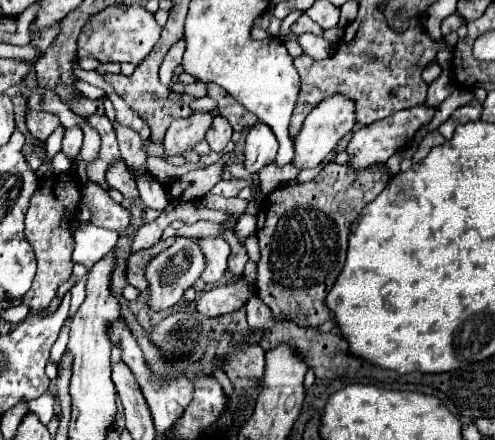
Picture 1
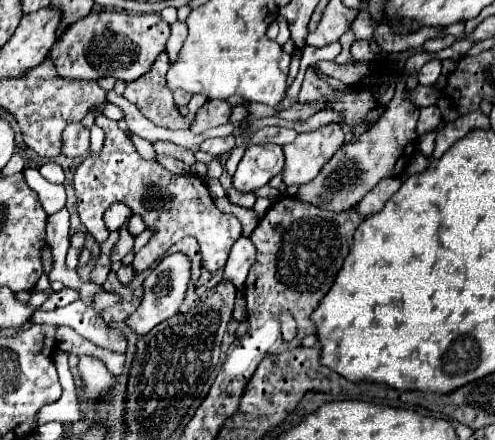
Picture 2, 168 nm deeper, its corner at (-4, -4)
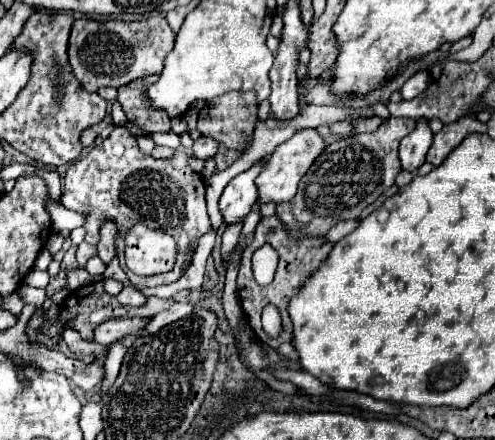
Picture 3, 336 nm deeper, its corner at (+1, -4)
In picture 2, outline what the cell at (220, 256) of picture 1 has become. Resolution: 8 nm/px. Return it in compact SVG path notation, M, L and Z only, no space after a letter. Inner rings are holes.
M98 115L96 125L106 133L106 147L98 157L86 157L74 173L78 213L86 231L92 233L98 242L104 242L110 234L103 220L104 211L114 201L122 201L132 209L132 213L144 219L146 227L156 229L154 237L134 255L136 273L148 269L184 235L196 237L202 251L202 267L206 271L216 273L224 269L234 241L242 235L240 221L234 215L218 211L206 185L196 175L180 177L170 173L156 161L142 159L116 121Z

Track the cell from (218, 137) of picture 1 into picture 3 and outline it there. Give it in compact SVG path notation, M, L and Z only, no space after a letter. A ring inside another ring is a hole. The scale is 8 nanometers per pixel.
M199 137L193 143L193 155L197 159L205 159L205 161L213 159L215 153L217 153L217 149L219 149L219 143L215 139L211 139L211 137Z

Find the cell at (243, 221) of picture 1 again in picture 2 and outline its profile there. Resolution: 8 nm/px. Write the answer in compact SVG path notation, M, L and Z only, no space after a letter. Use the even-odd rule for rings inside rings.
M240 235L238 241L234 243L228 263L224 267L224 279L232 279L234 285L238 289L242 289L246 275L248 275L254 261L256 261L256 247L252 245L252 241L248 237Z

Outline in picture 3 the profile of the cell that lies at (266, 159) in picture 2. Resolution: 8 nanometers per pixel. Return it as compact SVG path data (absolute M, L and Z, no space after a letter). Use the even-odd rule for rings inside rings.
M263 161L253 165L249 171L237 175L223 191L219 199L219 209L223 215L225 225L243 223L245 217L251 213L253 205L257 203L257 189L255 189L255 177L263 169Z

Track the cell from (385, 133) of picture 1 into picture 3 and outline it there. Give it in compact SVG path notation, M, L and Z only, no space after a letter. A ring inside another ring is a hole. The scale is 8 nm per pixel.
M389 119L375 133L361 133L361 135L357 133L353 137L343 137L327 145L311 165L309 173L299 181L297 195L287 203L277 205L275 215L281 219L283 227L291 233L299 233L299 235L303 233L301 237L317 237L317 235L325 235L339 221L357 219L367 205L375 203L395 183L395 177L401 171L397 149L401 139L409 135L413 129L415 129L415 119Z

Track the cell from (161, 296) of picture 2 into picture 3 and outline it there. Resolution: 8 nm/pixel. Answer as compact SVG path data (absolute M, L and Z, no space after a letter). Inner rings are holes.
M109 319L95 327L93 341L101 345L111 345L117 339L123 339L127 335L137 335L149 319Z

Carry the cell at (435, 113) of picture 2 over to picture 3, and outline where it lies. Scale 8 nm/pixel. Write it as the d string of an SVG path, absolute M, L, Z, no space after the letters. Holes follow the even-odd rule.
M419 119L415 133L409 133L399 147L399 161L405 171L417 175L417 169L425 163L425 155L433 143L433 133L427 127L427 119Z

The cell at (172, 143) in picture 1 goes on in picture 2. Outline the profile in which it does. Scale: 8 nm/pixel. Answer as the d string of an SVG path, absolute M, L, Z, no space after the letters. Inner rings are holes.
M208 99L196 111L194 121L190 123L190 131L192 133L204 133L206 129L224 125L224 123L228 123L228 115L230 115L230 103L220 101L220 99Z

